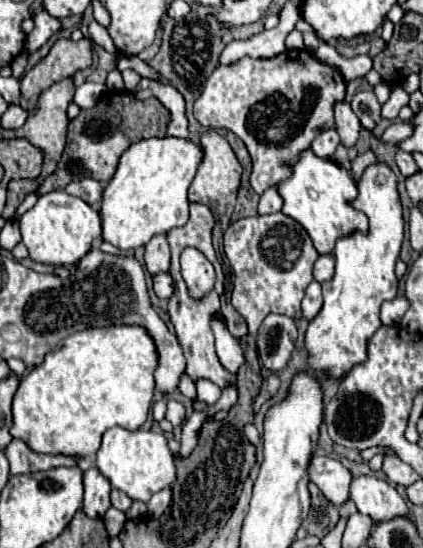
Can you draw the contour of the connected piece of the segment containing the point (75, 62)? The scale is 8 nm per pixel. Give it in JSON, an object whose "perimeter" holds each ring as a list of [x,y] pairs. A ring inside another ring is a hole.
{"perimeter":[[[58,39],[50,53],[36,63],[22,79],[22,99],[20,105],[26,111],[32,111],[38,95],[48,89],[50,85],[72,77],[76,71],[82,71],[86,67],[90,67],[92,63],[92,43],[90,39],[80,39],[80,41],[72,41],[72,39]]]}

